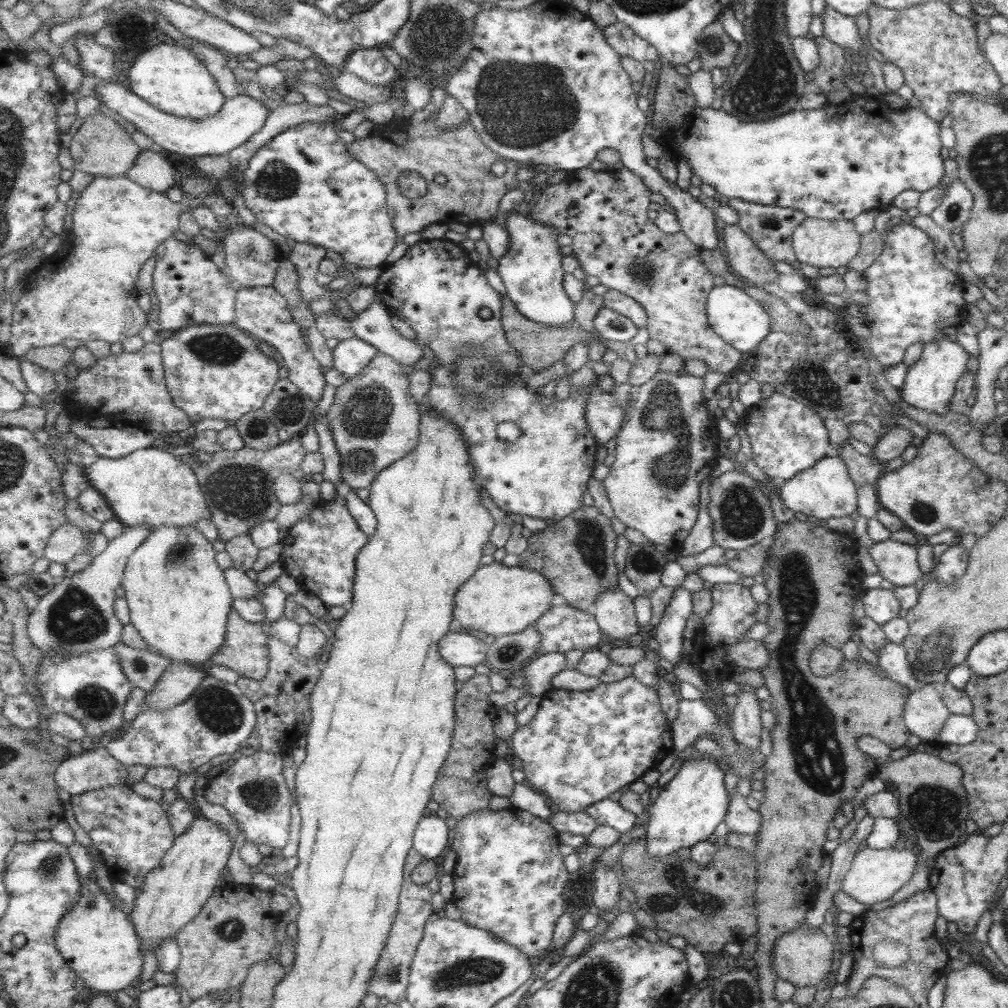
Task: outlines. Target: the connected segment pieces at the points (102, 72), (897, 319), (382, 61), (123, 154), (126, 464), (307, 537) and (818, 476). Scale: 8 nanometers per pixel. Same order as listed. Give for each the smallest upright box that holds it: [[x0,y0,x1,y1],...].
[[77,33,115,80],[861,222,968,369],[343,48,404,87],[70,113,143,176],[84,447,212,530],[279,494,370,608],[778,455,856,523]]

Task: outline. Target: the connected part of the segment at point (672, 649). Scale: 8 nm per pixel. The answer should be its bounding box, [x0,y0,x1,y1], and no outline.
[651,587,694,664]

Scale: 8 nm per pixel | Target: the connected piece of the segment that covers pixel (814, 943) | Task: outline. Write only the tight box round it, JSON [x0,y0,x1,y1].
[771,922,833,987]

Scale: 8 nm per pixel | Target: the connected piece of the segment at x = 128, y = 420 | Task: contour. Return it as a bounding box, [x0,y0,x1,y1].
[67,341,194,435]

